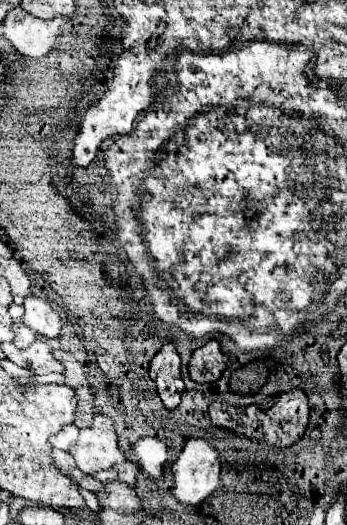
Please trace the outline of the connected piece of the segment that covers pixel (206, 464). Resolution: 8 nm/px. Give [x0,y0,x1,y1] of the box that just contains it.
[174,437,220,505]

